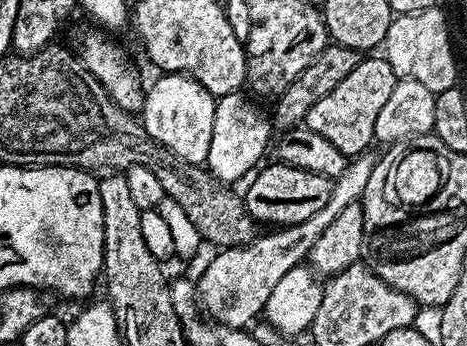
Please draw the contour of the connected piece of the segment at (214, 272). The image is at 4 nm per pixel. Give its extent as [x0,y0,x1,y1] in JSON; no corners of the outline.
[198,153,377,329]

